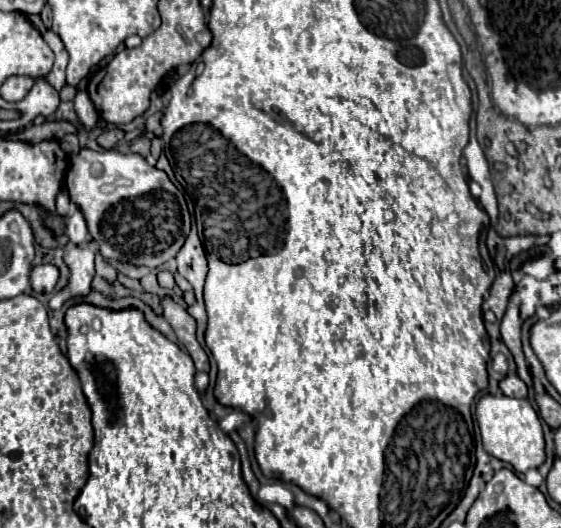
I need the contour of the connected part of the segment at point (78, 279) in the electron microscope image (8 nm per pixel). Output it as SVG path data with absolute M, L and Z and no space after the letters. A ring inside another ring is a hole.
M67 245L67 249L63 251L63 259L71 269L71 279L61 293L55 293L51 297L49 309L53 311L61 309L61 305L71 295L85 295L91 289L91 279L95 275L95 255L89 245Z

